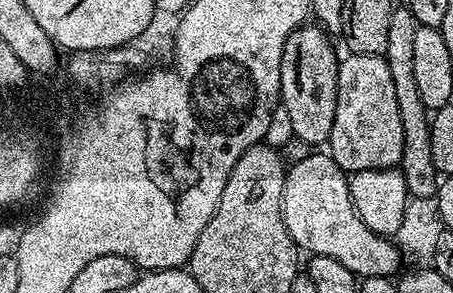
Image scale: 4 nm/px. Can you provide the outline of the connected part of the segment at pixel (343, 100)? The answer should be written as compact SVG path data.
M347 53L338 63L338 99L336 100L336 120L332 120L332 136L328 143L328 153L334 163L342 170L353 172L356 170L389 170L397 167L402 161L404 152L404 128L400 128L400 108L396 108L396 88L392 88L392 72L388 72L385 57L377 54Z

